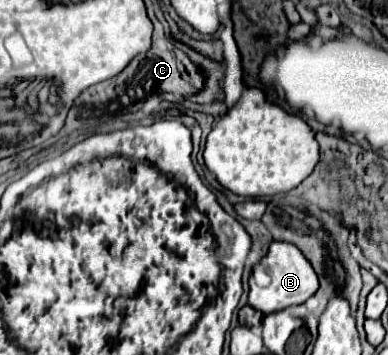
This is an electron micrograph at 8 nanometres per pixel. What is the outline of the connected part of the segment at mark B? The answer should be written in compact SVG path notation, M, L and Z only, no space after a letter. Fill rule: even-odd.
M272 242L268 254L262 258L260 264L262 264L264 272L270 276L270 284L262 288L252 278L250 280L248 304L252 308L260 310L262 314L272 314L272 312L278 312L278 310L284 310L284 308L290 308L290 306L304 304L318 290L318 276L316 276L314 268L302 256L302 252L296 246L290 246L288 242Z

